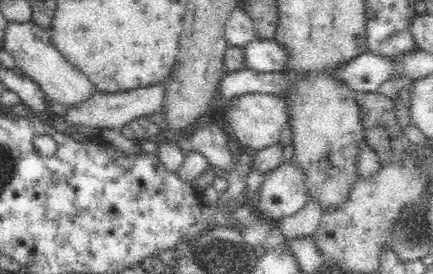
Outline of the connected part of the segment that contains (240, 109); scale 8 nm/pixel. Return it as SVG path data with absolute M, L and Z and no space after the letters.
M250 93L232 97L225 107L224 123L234 133L241 147L251 147L255 151L265 149L279 142L281 130L288 122L289 113L283 97L263 93Z

